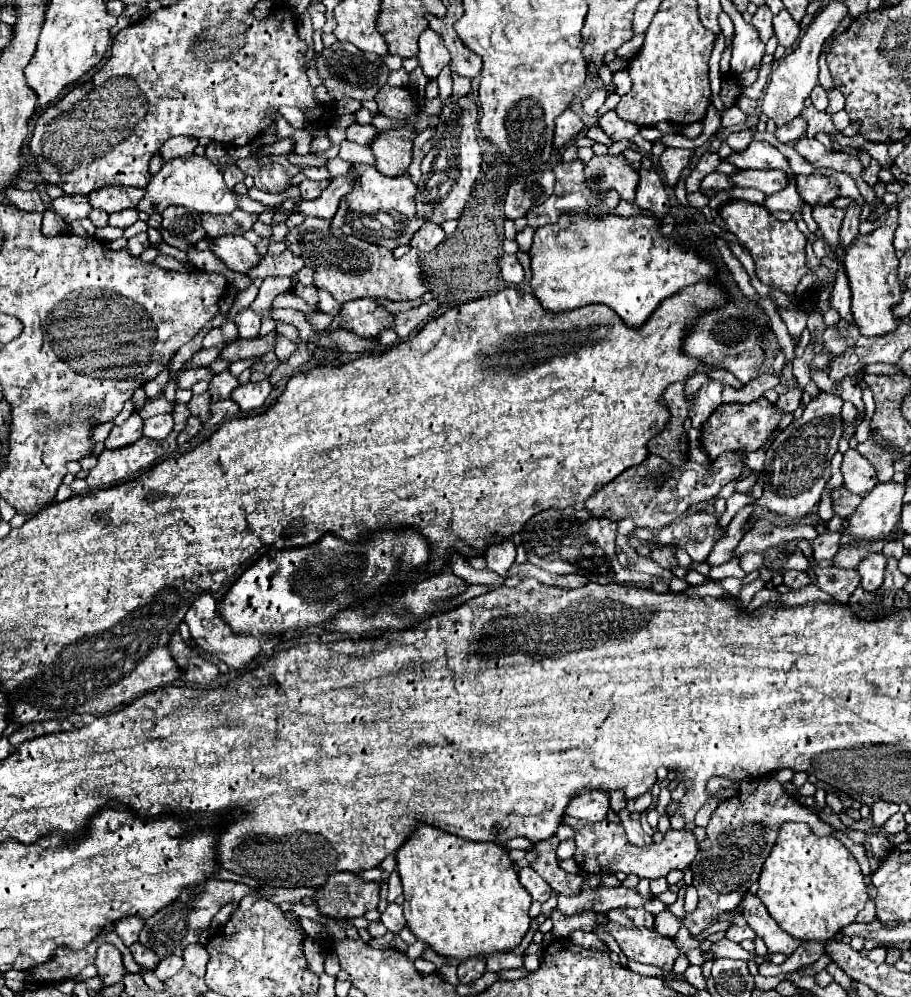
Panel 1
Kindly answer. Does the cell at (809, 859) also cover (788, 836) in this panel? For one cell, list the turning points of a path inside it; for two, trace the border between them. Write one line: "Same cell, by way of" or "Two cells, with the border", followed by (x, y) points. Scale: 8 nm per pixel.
Same cell, by way of (806, 859), (797, 845)

